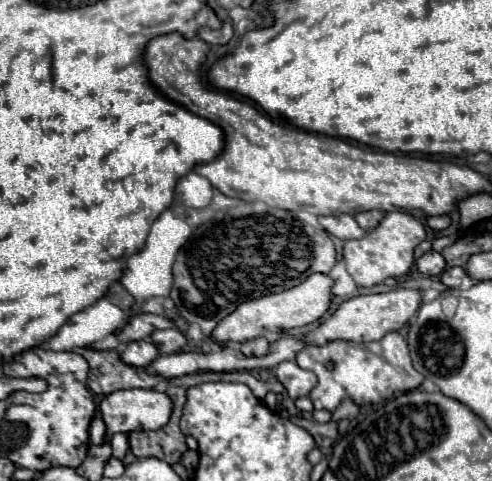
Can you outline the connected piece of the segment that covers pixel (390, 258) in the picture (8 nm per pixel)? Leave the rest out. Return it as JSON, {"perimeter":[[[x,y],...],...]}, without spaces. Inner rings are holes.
{"perimeter":[[[387,212],[381,224],[371,230],[365,238],[347,240],[343,248],[343,258],[347,264],[347,272],[353,276],[357,286],[375,286],[385,278],[397,278],[409,272],[413,266],[413,250],[419,242],[425,240],[425,228],[419,220],[403,212]]]}

